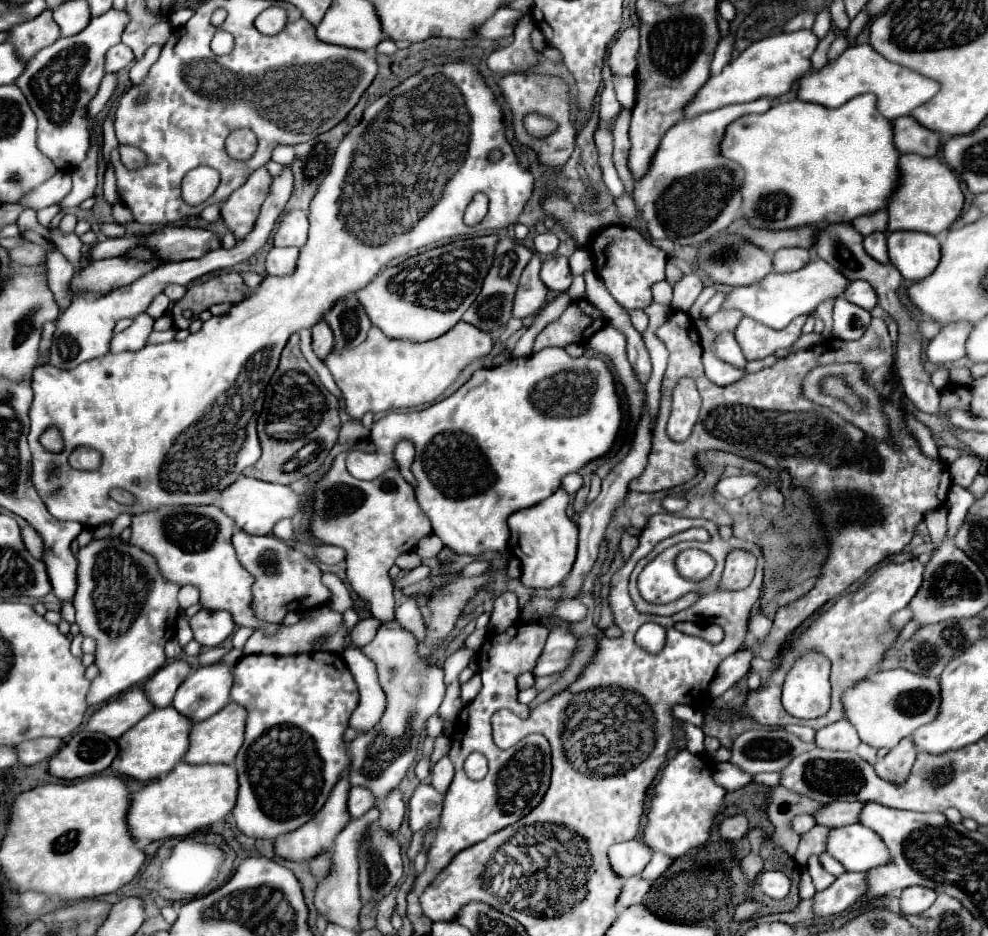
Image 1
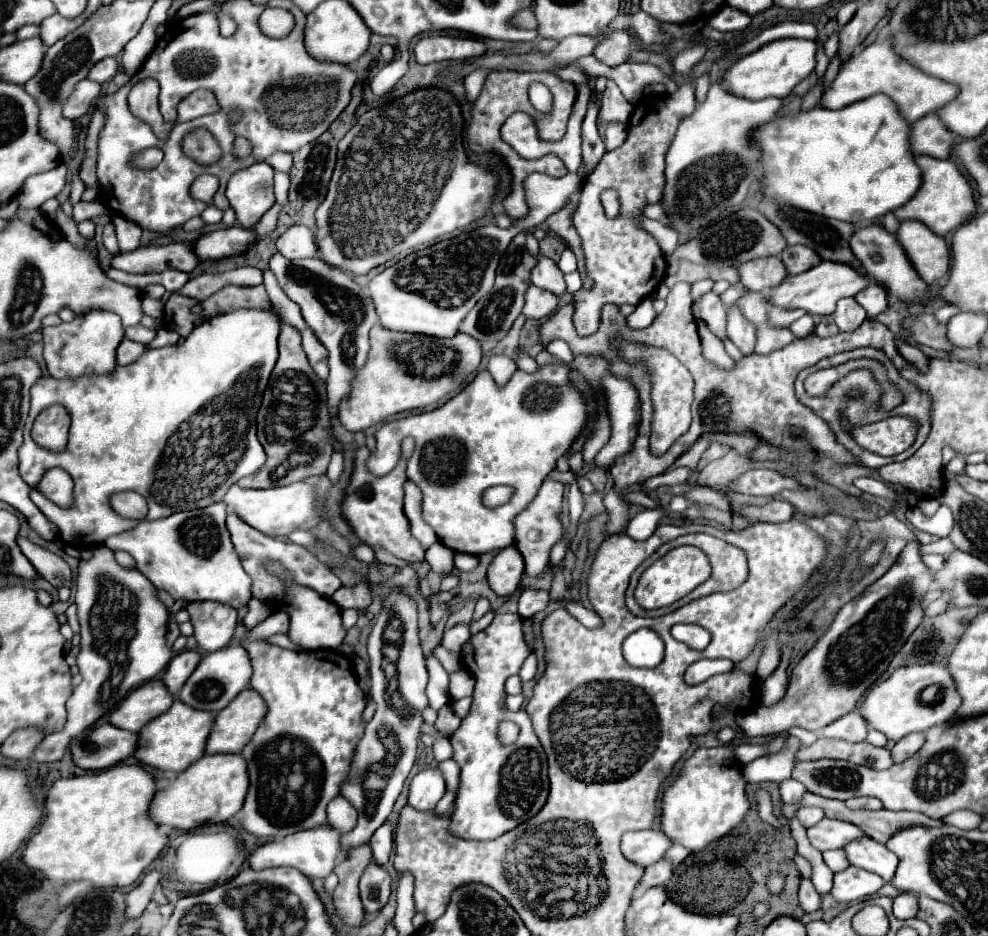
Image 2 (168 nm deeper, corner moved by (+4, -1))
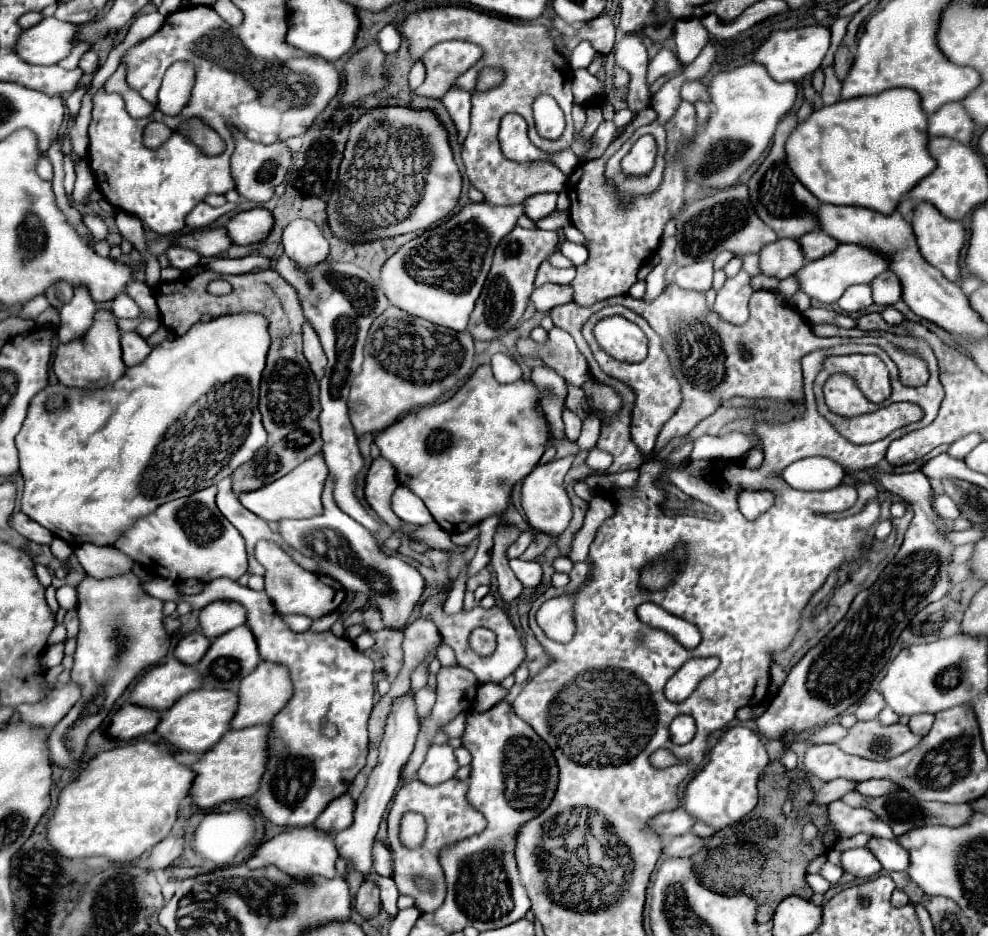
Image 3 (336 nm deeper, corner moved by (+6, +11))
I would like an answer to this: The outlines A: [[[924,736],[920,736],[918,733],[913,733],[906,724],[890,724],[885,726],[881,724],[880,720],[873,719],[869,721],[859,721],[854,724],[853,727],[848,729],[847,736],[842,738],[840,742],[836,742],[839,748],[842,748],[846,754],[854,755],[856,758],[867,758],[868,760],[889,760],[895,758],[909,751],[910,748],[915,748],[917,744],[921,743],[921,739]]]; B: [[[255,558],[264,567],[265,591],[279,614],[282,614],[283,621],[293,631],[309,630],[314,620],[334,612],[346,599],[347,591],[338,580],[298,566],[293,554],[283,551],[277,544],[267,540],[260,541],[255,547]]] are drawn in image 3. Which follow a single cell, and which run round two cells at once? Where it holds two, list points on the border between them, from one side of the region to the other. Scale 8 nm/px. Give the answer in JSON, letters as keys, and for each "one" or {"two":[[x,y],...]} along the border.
{"A":"one","B":{"two":[[282,615],[308,615],[313,621]]}}

